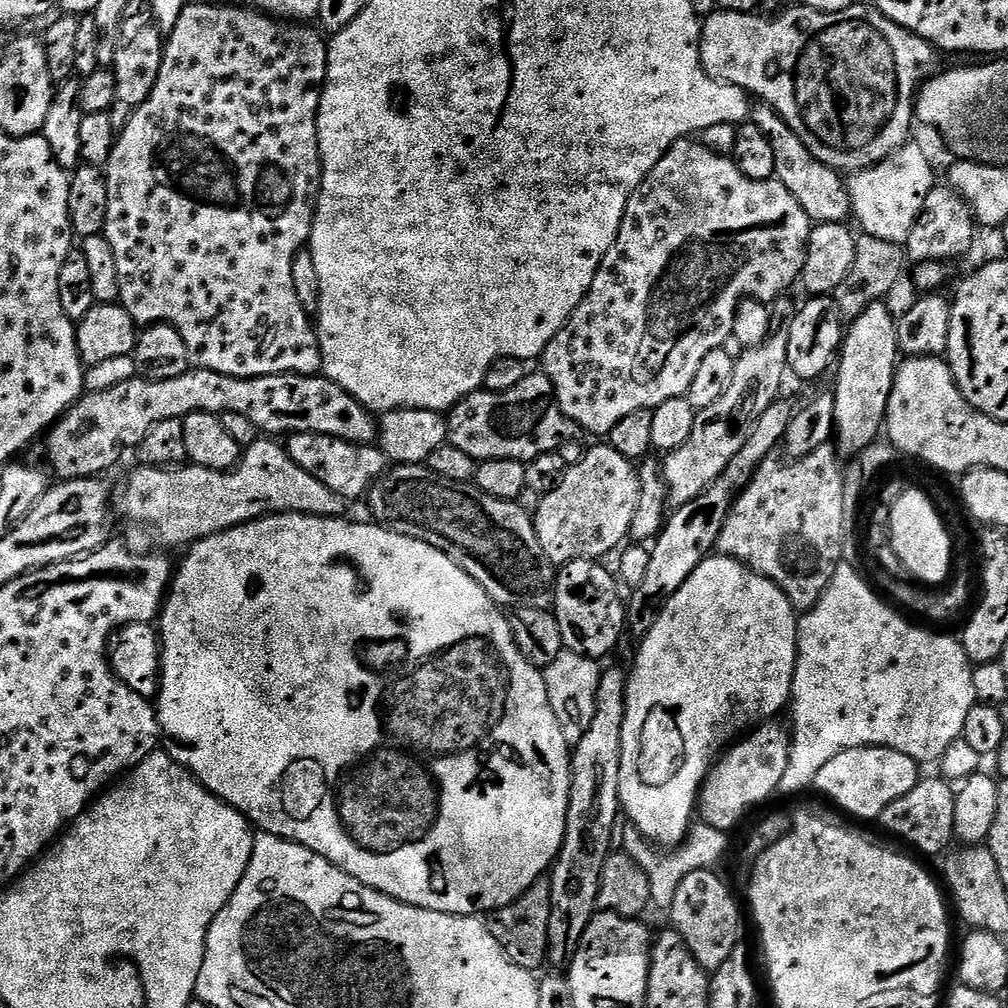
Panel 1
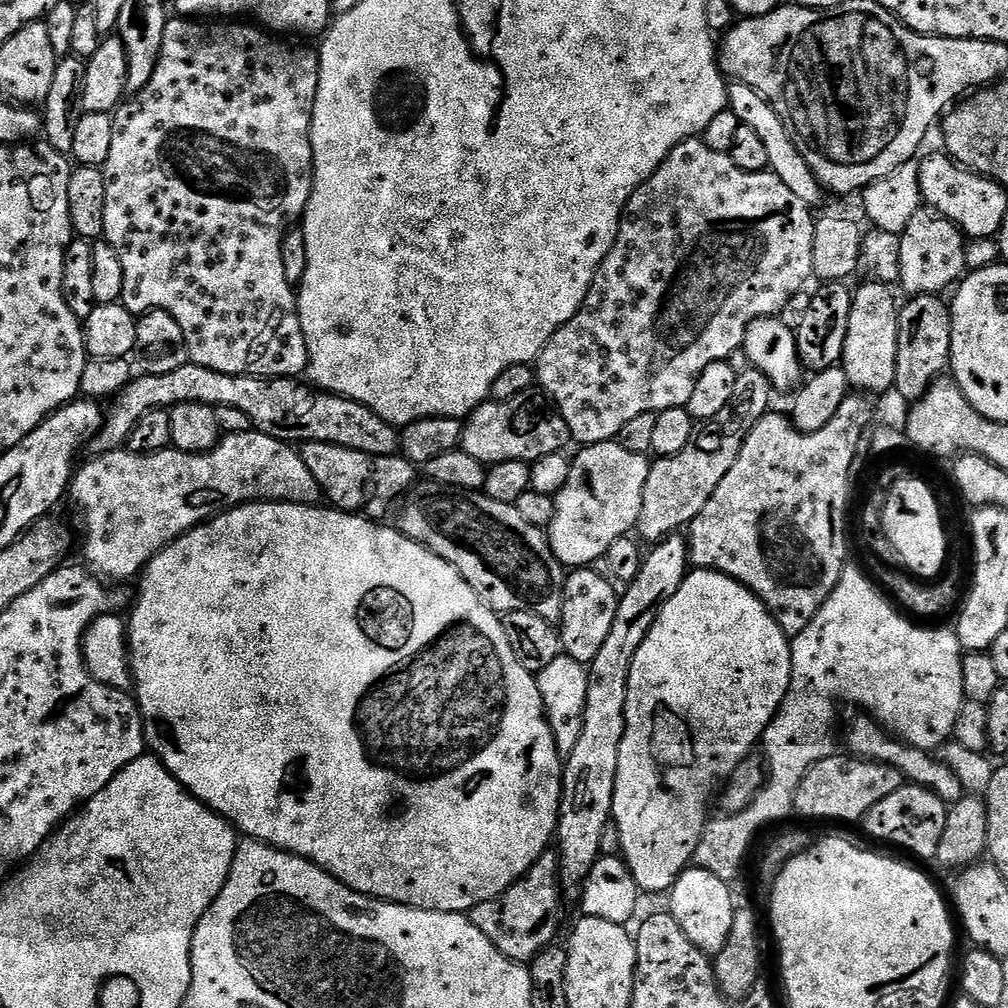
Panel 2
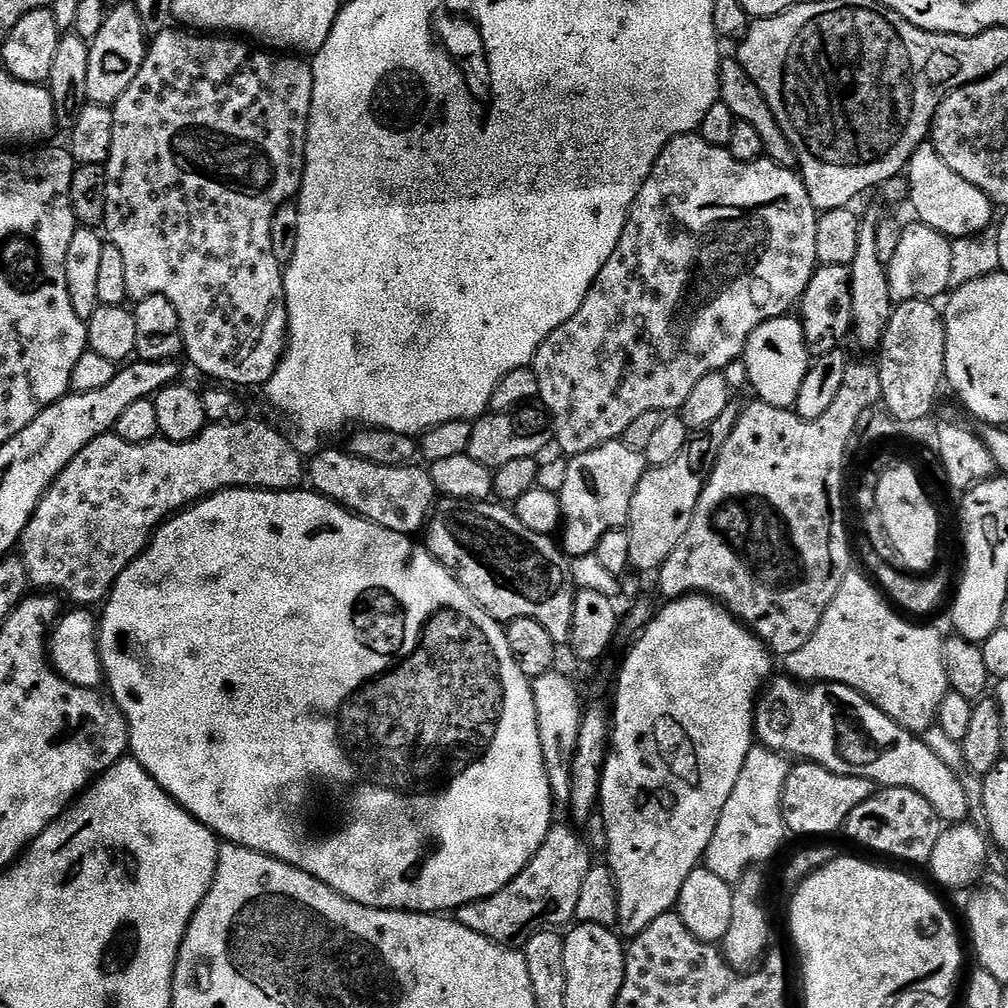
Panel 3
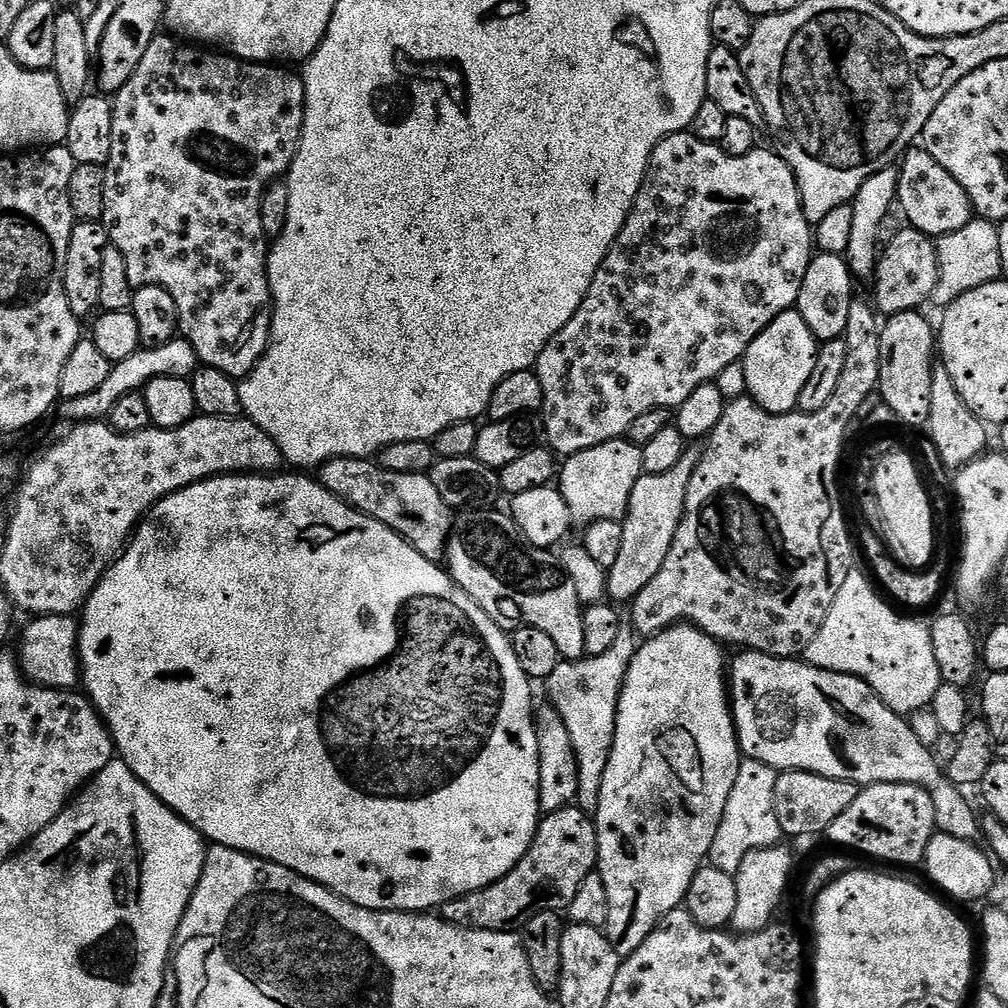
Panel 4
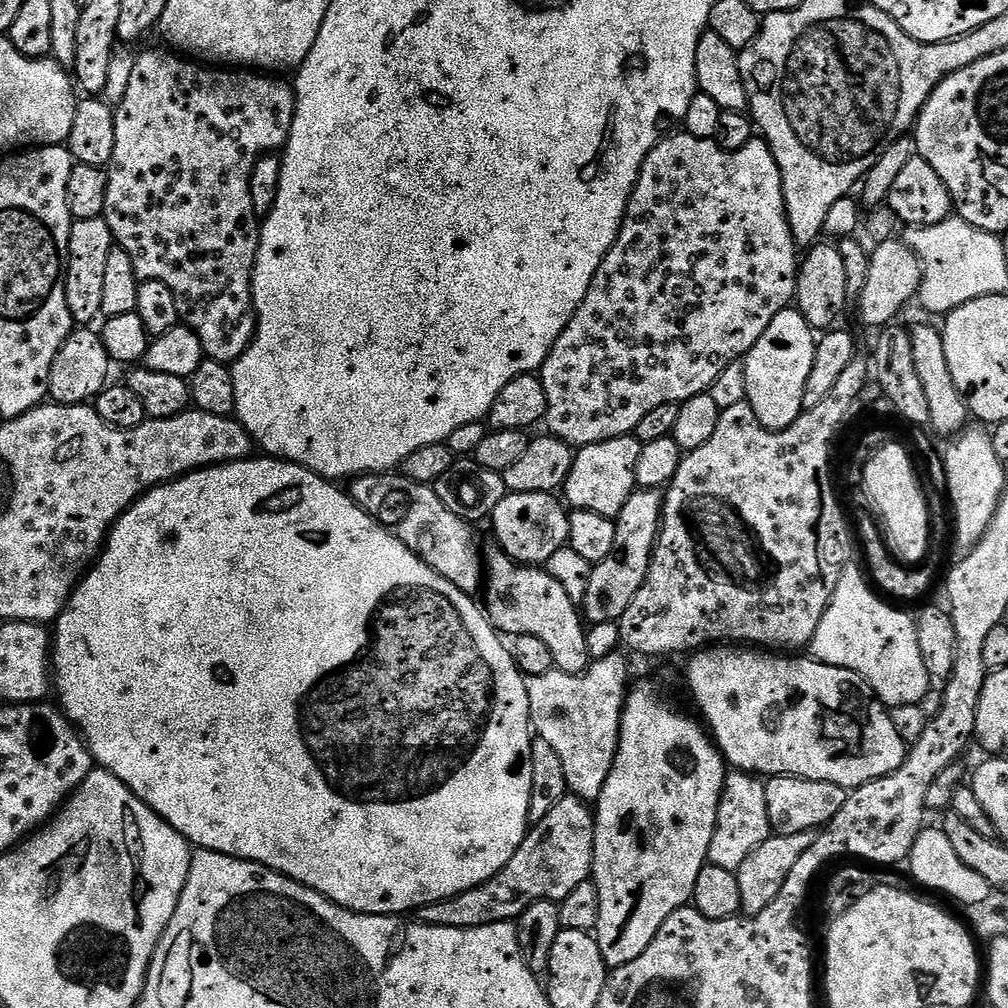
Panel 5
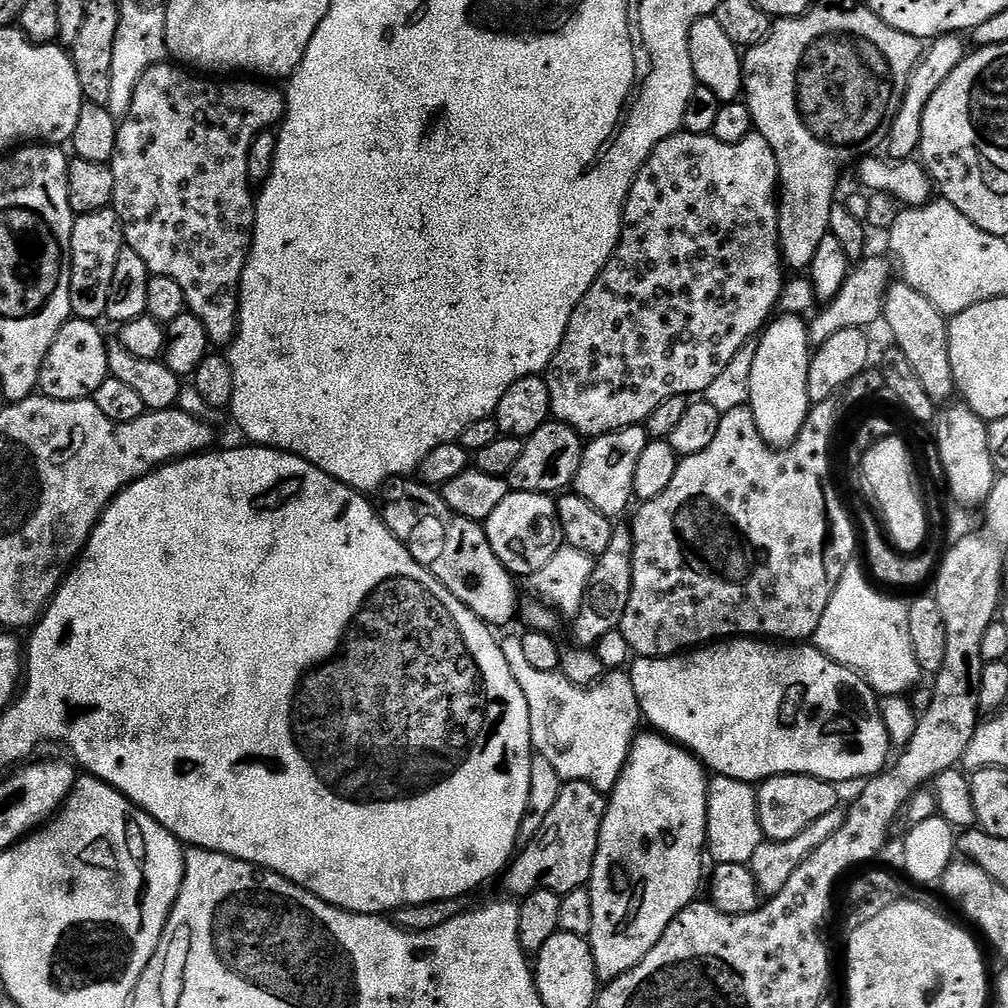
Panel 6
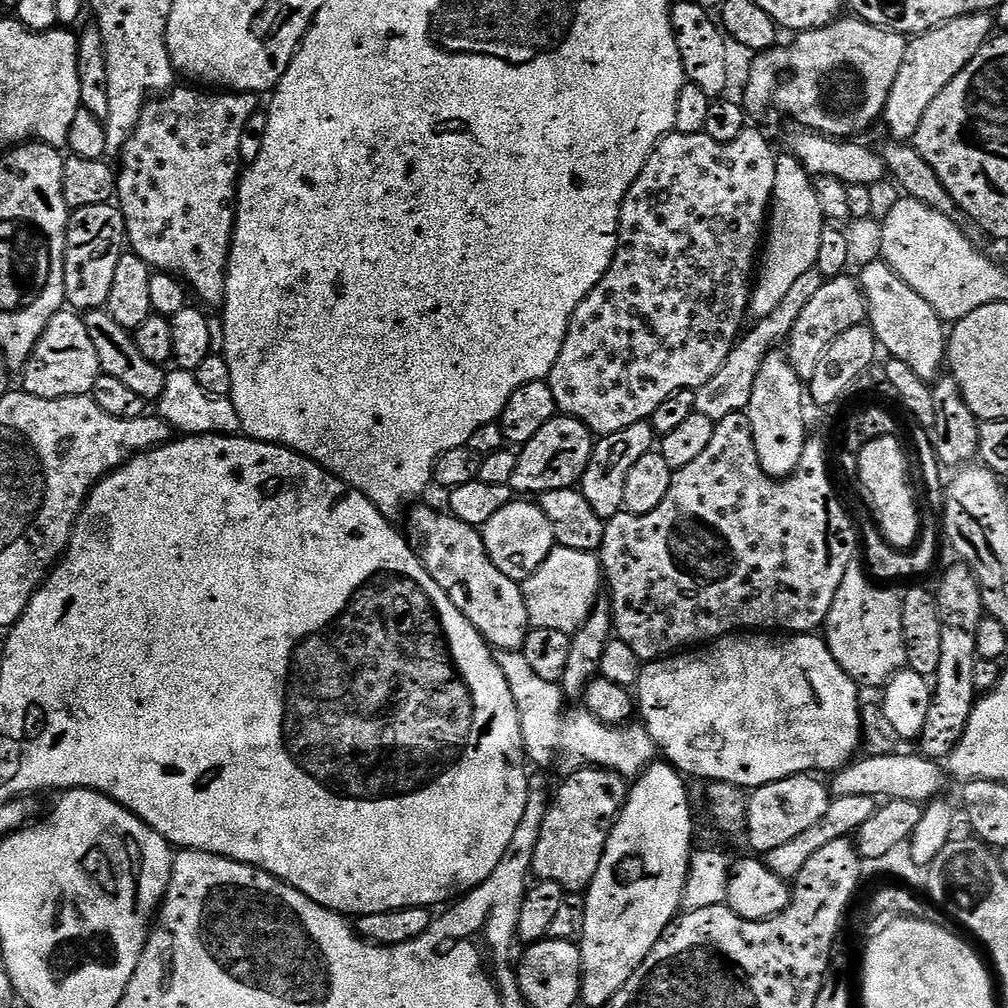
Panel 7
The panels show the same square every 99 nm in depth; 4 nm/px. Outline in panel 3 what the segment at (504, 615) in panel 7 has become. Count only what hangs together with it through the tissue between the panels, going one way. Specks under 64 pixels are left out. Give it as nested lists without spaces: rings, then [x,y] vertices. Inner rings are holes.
[[[327,448],[315,453],[306,464],[306,480],[315,491],[386,530],[410,537],[425,531],[438,499],[427,467],[374,466],[374,462],[366,462],[347,450]]]

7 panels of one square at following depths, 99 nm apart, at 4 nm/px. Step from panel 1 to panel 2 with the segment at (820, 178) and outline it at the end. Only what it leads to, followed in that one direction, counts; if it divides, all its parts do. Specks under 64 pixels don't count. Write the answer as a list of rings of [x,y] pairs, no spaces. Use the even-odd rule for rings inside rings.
[[[732,82],[728,84],[728,108],[734,114],[738,114],[741,124],[750,126],[750,130],[758,133],[758,139],[766,146],[766,158],[770,171],[804,204],[817,206],[816,204],[822,203],[824,196],[826,197],[825,188],[818,182],[816,172],[808,165],[806,158],[802,158],[802,154],[794,146],[782,118],[778,118],[772,105],[750,86]]]

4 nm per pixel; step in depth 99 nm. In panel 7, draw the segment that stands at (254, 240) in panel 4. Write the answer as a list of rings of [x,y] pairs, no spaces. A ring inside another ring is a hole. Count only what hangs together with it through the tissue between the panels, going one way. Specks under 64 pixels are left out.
[[[179,86],[173,87],[171,90],[151,99],[148,101],[146,107],[140,118],[138,120],[138,126],[134,130],[134,134],[130,136],[127,143],[124,144],[124,151],[119,155],[118,160],[120,160],[120,164],[118,163],[119,172],[116,178],[116,200],[118,201],[118,207],[120,209],[120,213],[124,216],[124,221],[126,222],[126,234],[128,235],[126,244],[131,251],[136,252],[138,254],[138,258],[142,258],[148,265],[150,265],[153,269],[159,270],[161,272],[167,272],[169,274],[175,274],[193,293],[197,292],[198,295],[201,296],[202,299],[205,300],[208,304],[216,304],[216,306],[223,305],[224,296],[227,294],[227,278],[228,278],[228,255],[230,254],[230,250],[232,249],[232,235],[234,234],[234,230],[236,229],[236,189],[240,186],[240,178],[242,175],[242,161],[240,158],[240,147],[242,146],[242,134],[248,131],[248,123],[250,122],[250,118],[254,115],[258,110],[258,104],[256,104],[256,100],[258,100],[257,93],[255,92],[230,92],[227,90],[201,90],[196,86],[188,86],[192,88],[179,88]]]

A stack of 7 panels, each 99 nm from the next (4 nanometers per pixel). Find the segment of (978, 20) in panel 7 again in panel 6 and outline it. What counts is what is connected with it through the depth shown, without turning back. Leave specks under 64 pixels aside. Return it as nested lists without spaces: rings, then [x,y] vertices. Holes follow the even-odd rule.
[[[960,34],[938,36],[924,49],[924,55],[910,74],[910,82],[906,86],[906,94],[902,98],[902,106],[898,106],[898,114],[894,114],[894,122],[890,126],[890,134],[886,145],[886,156],[890,160],[911,160],[919,153],[922,138],[922,114],[926,114],[926,106],[930,98],[934,98],[934,90],[954,74],[954,70],[963,62],[966,55],[965,37]]]

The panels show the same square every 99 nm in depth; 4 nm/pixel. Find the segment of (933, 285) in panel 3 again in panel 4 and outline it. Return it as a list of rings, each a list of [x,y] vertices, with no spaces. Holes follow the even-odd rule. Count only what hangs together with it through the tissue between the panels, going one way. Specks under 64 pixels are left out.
[[[911,226],[901,227],[888,244],[883,245],[880,259],[876,261],[876,300],[874,308],[881,317],[887,318],[903,312],[923,309],[938,286],[940,267],[933,237],[922,234]]]

